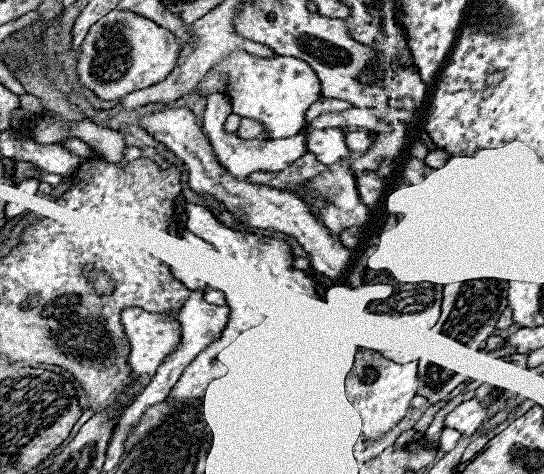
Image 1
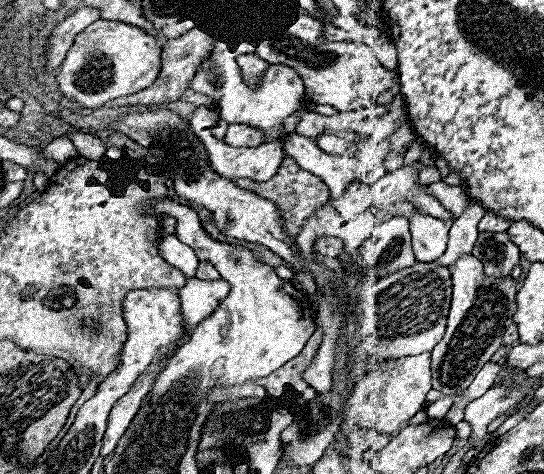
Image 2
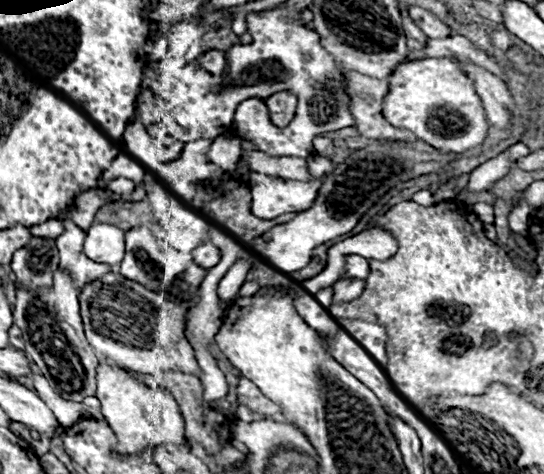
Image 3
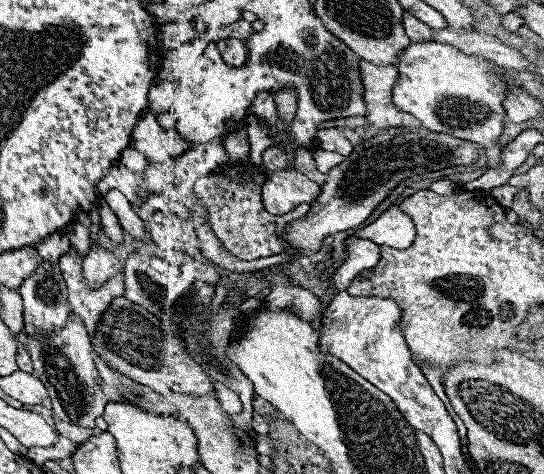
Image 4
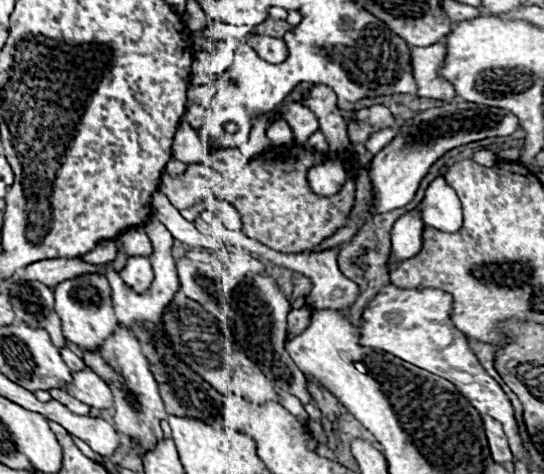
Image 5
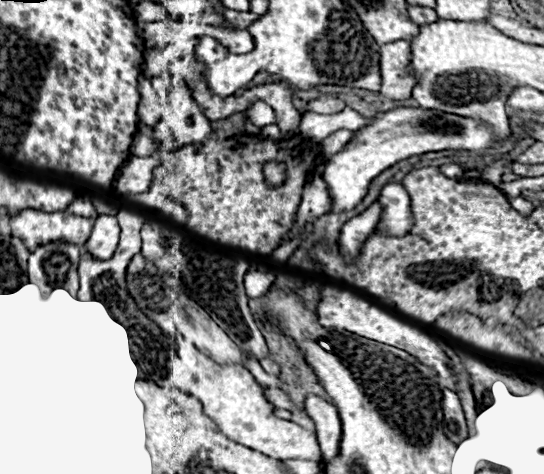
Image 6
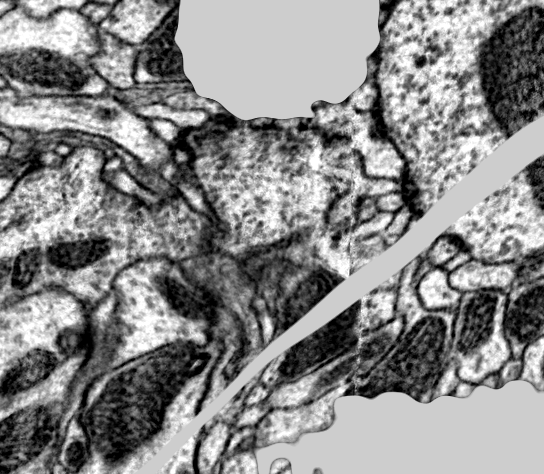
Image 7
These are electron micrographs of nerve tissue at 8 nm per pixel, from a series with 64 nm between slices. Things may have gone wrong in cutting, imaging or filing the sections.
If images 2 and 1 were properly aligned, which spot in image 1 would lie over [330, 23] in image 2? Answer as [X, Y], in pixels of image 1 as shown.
[343, 19]

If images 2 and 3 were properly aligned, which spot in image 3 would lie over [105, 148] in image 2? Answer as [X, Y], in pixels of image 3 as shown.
[426, 191]

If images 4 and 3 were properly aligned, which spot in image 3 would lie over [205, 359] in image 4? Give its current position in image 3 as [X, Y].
[198, 342]

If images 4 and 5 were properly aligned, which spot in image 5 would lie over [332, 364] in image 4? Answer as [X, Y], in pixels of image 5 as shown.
[380, 354]

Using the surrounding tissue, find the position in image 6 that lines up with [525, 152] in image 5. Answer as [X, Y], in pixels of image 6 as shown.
[491, 166]

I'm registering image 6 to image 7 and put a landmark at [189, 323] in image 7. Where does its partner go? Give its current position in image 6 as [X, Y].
[334, 314]

